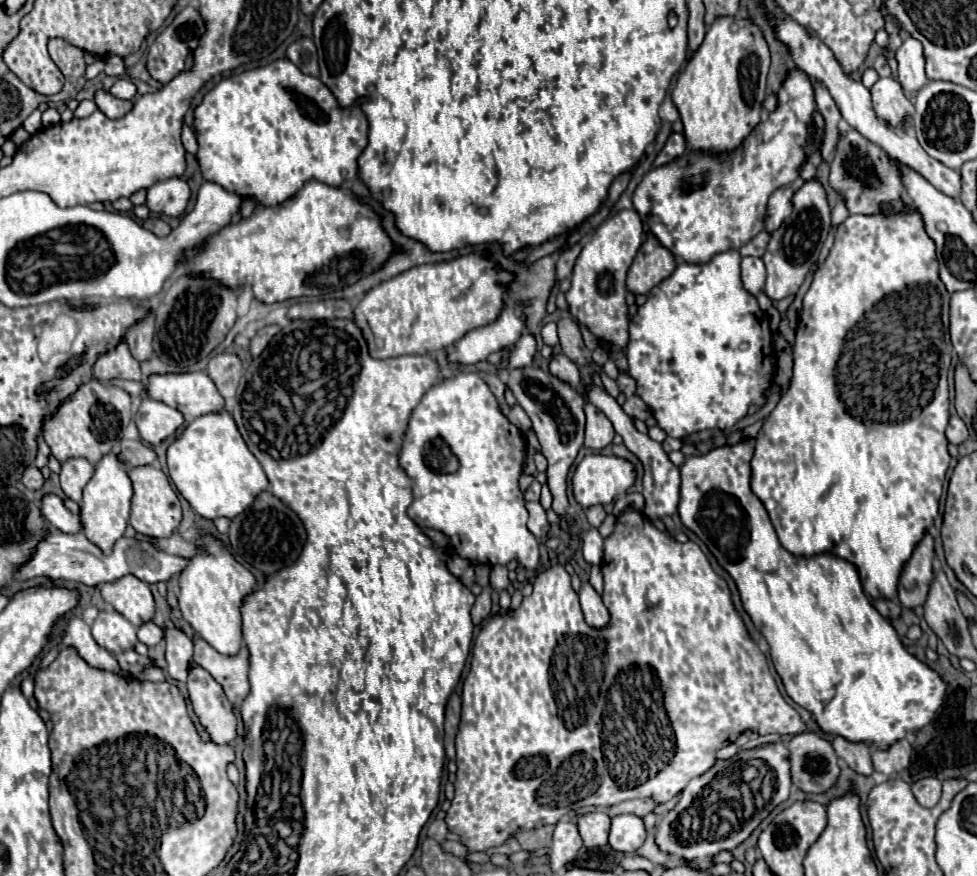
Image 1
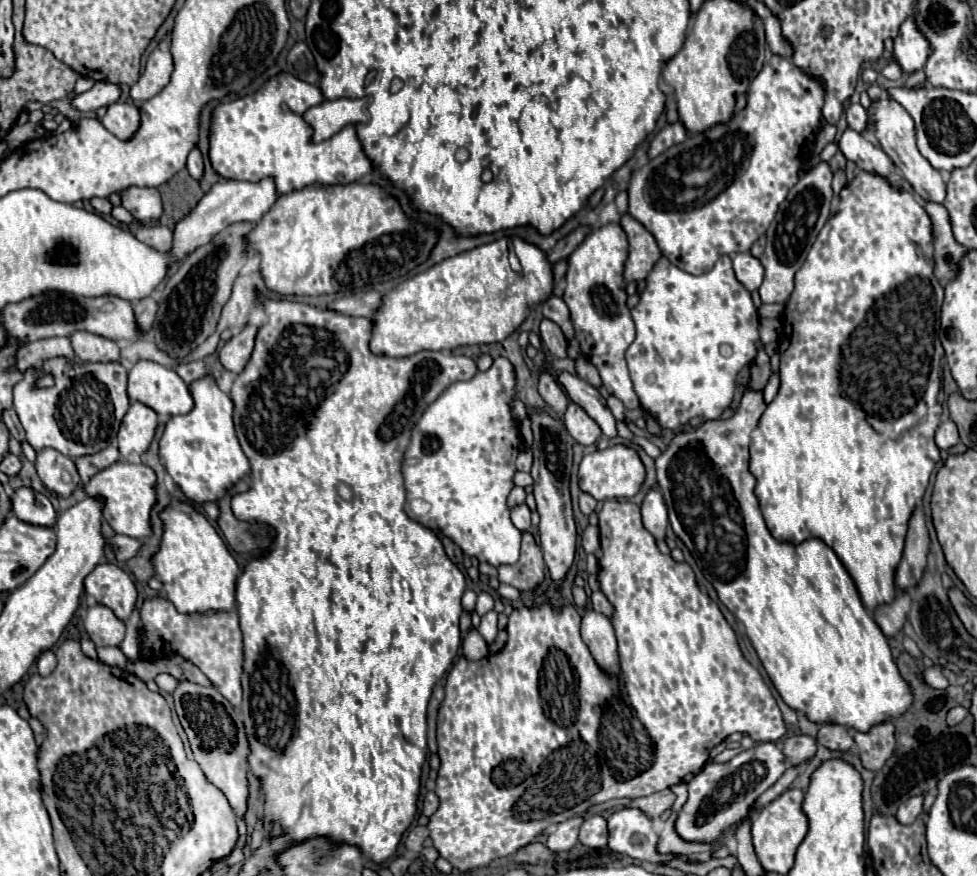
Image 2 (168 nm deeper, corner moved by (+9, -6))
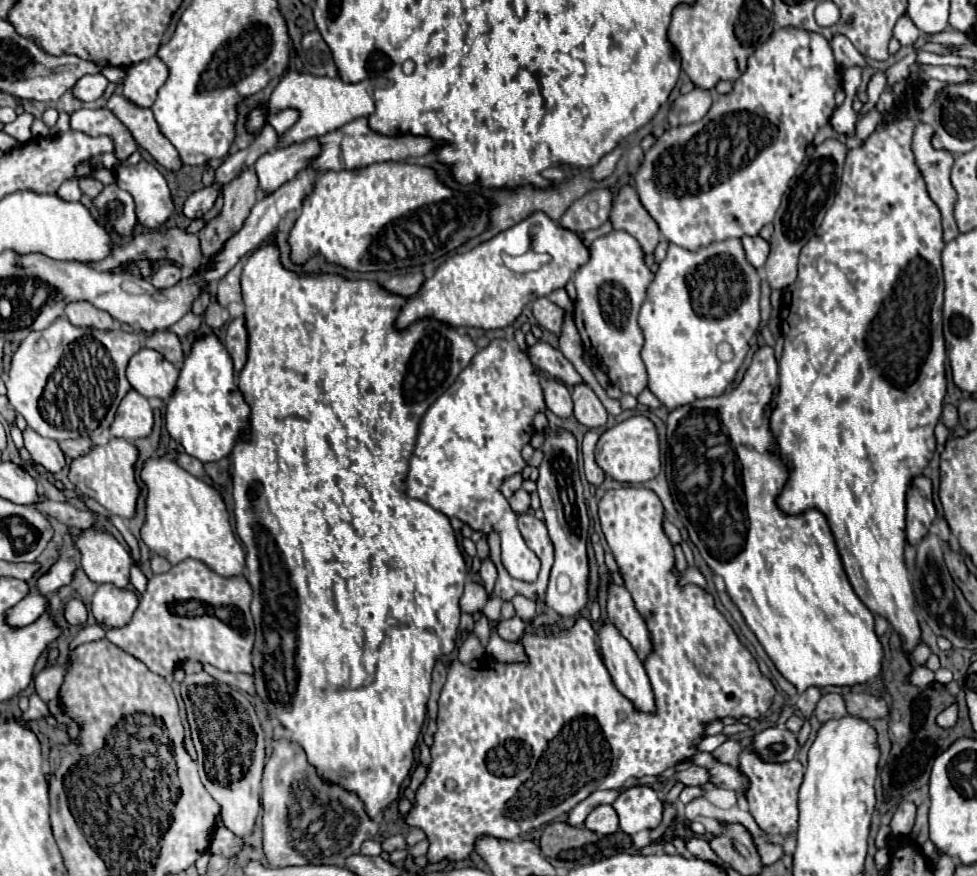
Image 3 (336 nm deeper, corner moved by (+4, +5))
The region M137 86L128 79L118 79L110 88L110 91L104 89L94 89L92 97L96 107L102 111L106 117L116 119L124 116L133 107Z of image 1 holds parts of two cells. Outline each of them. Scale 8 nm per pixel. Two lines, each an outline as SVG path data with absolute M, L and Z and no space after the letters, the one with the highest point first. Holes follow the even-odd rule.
M118 79L110 88L109 93L122 100L135 100L137 86L128 79Z
M97 88L94 89L94 95L92 97L96 107L99 111L102 111L106 117L110 119L116 119L124 116L133 107L133 100L122 100L114 97L109 91Z

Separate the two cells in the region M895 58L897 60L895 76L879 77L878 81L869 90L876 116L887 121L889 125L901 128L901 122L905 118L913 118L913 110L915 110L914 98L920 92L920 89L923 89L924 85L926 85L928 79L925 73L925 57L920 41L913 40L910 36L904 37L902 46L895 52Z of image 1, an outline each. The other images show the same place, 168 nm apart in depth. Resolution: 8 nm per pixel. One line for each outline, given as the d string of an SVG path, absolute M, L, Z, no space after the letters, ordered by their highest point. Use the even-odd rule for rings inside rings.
M907 36L903 38L902 46L895 52L897 72L895 77L904 90L905 97L914 98L928 82L925 73L925 57L920 41Z
M895 76L879 77L869 90L876 116L887 121L889 125L901 128L901 122L905 118L913 118L913 101L905 97L904 90Z

